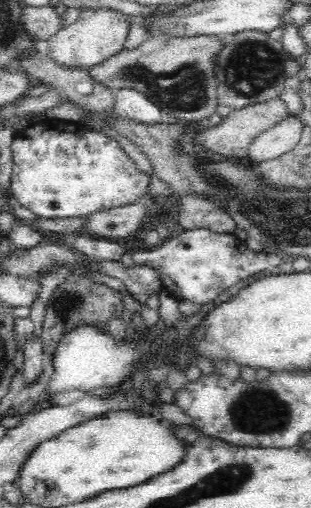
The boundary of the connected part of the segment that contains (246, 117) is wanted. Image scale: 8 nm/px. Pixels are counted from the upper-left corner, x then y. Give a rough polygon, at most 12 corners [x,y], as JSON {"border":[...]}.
{"border":[[280,96],[233,109],[198,138],[230,159],[290,116]]}

